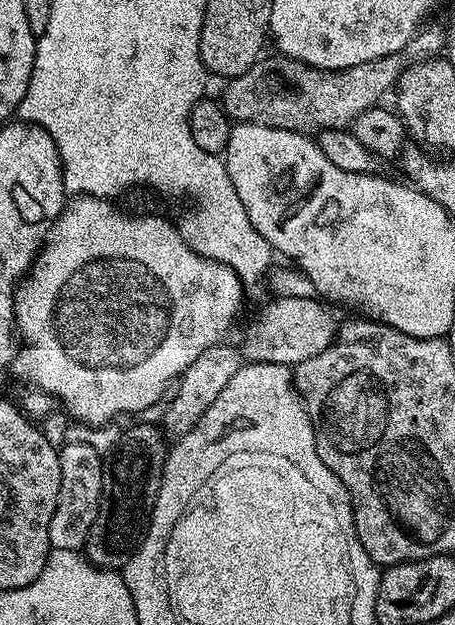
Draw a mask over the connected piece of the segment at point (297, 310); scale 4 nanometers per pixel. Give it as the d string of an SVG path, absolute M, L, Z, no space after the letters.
M276 297L259 314L251 335L247 338L246 357L253 362L276 362L282 366L292 368L299 363L325 352L335 341L337 322L331 319L331 314L326 310L318 297L311 299L291 299Z

